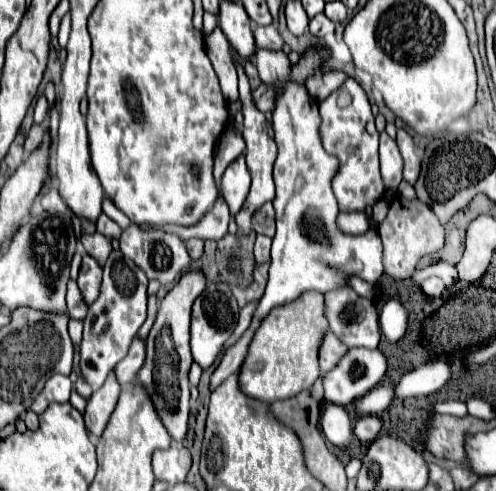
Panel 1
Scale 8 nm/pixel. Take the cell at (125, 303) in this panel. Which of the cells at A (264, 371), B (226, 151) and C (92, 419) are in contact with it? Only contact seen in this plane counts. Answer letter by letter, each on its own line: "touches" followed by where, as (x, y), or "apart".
A: apart
B: apart
C: touches (104, 381)

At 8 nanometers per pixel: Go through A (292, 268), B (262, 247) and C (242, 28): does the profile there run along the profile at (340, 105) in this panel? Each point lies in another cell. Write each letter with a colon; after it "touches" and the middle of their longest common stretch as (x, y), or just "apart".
A: touches (329, 153)
B: apart
C: apart

